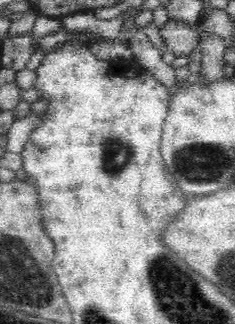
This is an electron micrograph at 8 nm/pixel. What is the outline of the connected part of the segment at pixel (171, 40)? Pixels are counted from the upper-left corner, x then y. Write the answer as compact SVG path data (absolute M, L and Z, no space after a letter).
M169 18L165 25L160 27L160 36L164 41L164 49L174 53L176 57L189 55L198 42L195 28L185 20Z

